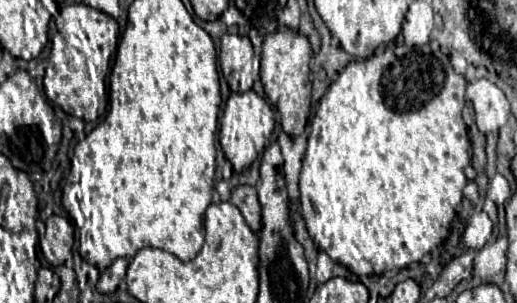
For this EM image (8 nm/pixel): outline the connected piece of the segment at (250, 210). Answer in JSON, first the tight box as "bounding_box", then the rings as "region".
{"bounding_box":[229,186,261,232],"region":[[[235,186],[231,190],[229,202],[241,210],[245,222],[249,224],[249,228],[253,232],[257,232],[261,228],[261,206],[257,202],[255,186]]]}

